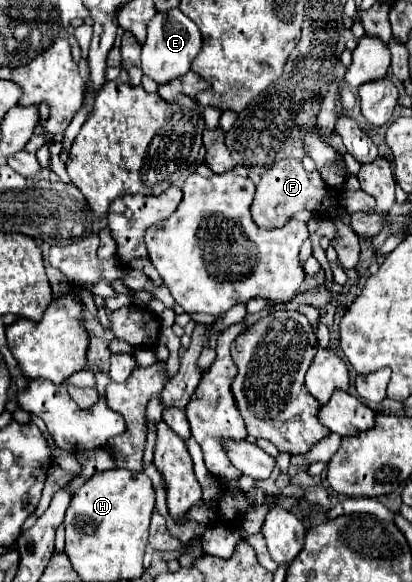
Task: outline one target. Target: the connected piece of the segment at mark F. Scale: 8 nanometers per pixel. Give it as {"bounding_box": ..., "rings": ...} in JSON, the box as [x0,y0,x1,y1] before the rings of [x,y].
{"bounding_box":[250,159,338,229],"rings":[[[288,159],[288,161],[276,163],[270,171],[262,175],[256,187],[250,213],[252,213],[254,223],[258,223],[258,227],[274,229],[274,227],[282,227],[284,221],[288,221],[296,213],[296,209],[308,209],[314,213],[334,217],[336,215],[334,205],[338,205],[338,191],[328,189],[324,181],[320,179],[318,171],[306,171],[300,161]]]}

